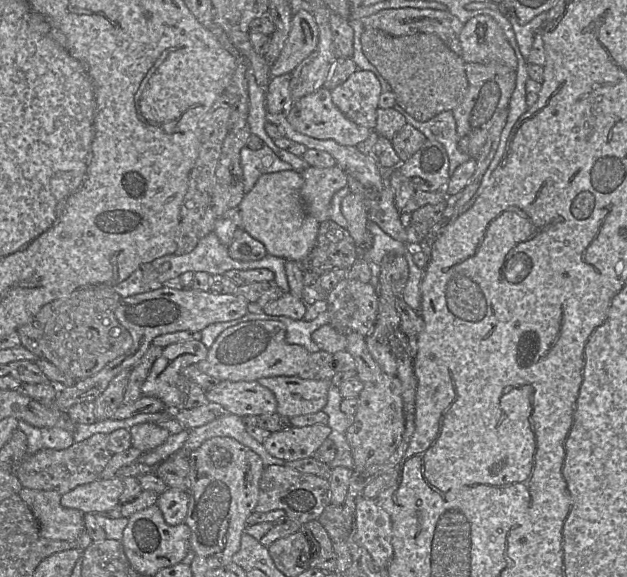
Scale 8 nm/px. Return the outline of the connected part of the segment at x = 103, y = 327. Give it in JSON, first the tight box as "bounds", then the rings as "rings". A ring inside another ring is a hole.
{"bounds":[16,287,132,383],"rings":[[[97,287],[47,303],[30,322],[16,330],[20,346],[53,364],[75,383],[89,378],[132,347],[129,332],[114,315],[119,301],[120,296],[112,287]]]}

